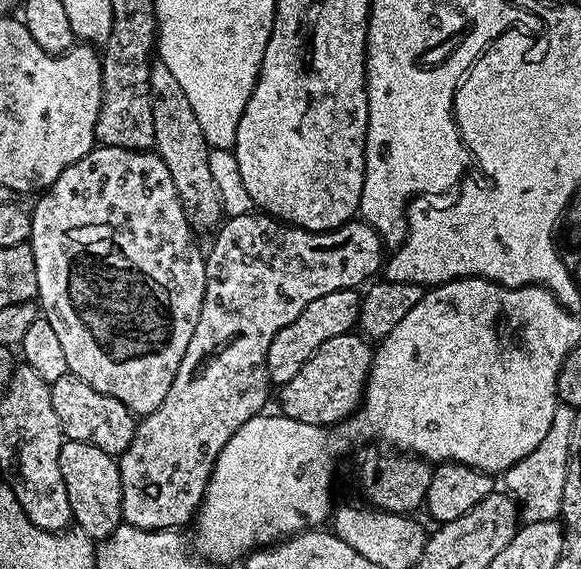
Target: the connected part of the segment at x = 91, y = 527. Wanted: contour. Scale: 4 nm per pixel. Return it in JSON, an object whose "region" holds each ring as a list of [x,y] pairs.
{"region":[[[63,439],[60,446],[60,475],[64,478],[64,490],[68,490],[68,506],[73,523],[84,534],[88,534],[91,540],[97,542],[105,540],[116,530],[122,519],[122,483],[120,482],[120,470],[118,460],[108,455],[100,446],[92,446],[88,442],[76,442]]]}

